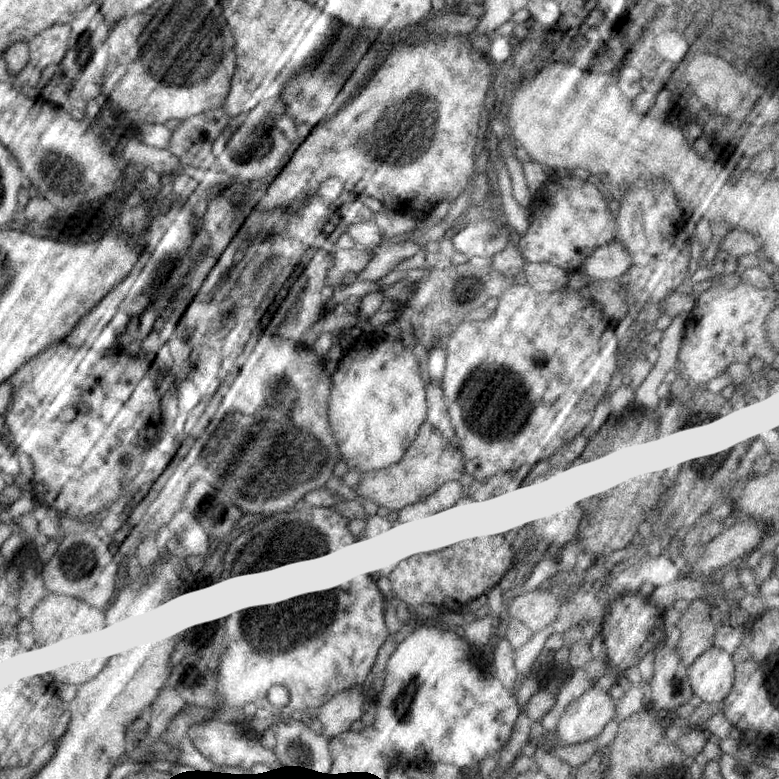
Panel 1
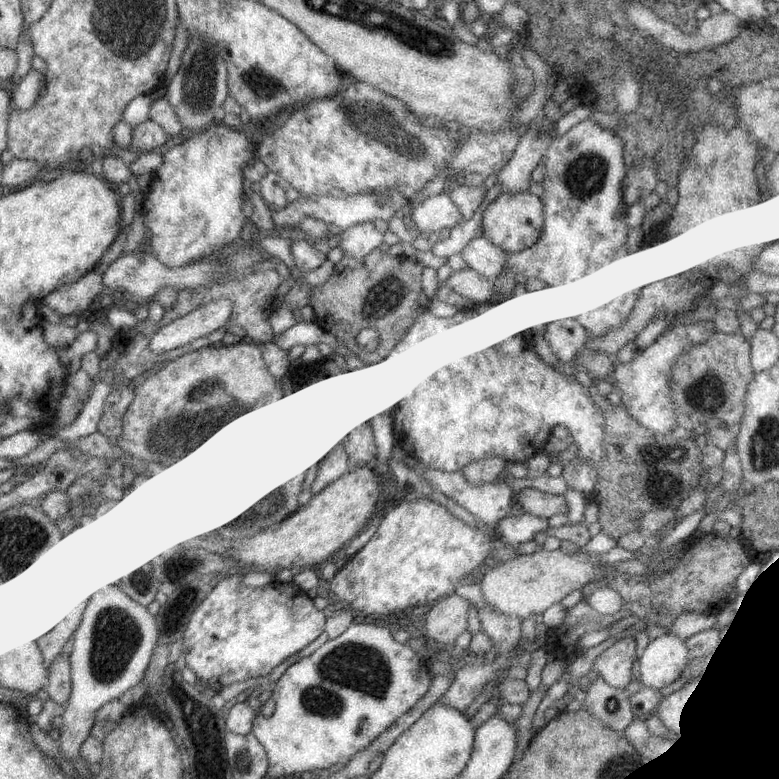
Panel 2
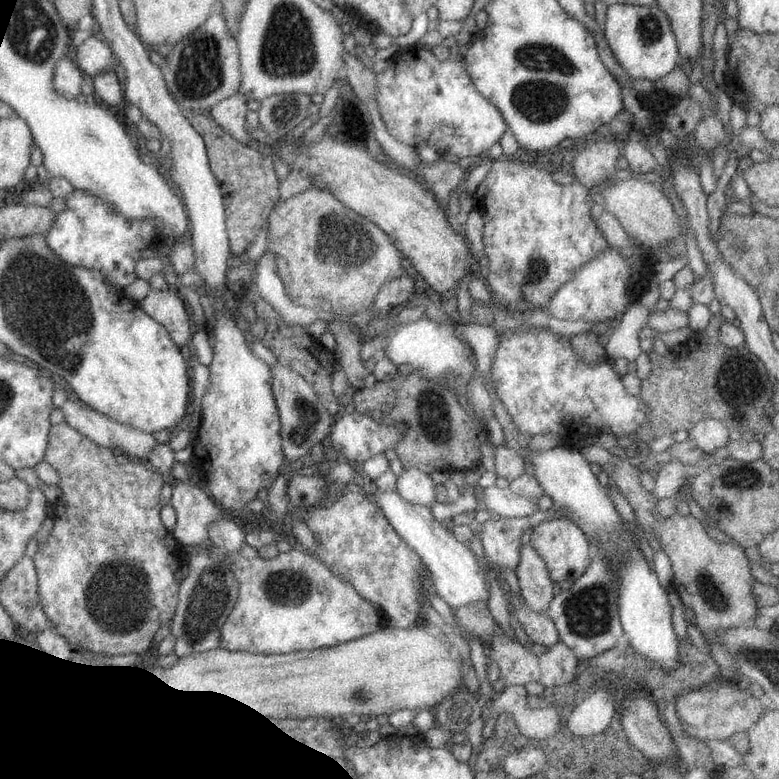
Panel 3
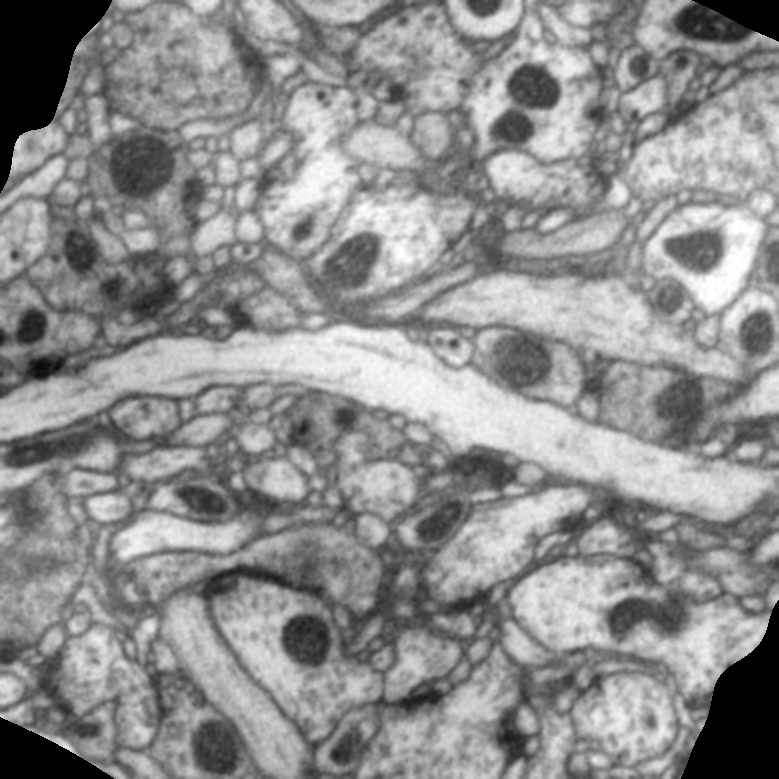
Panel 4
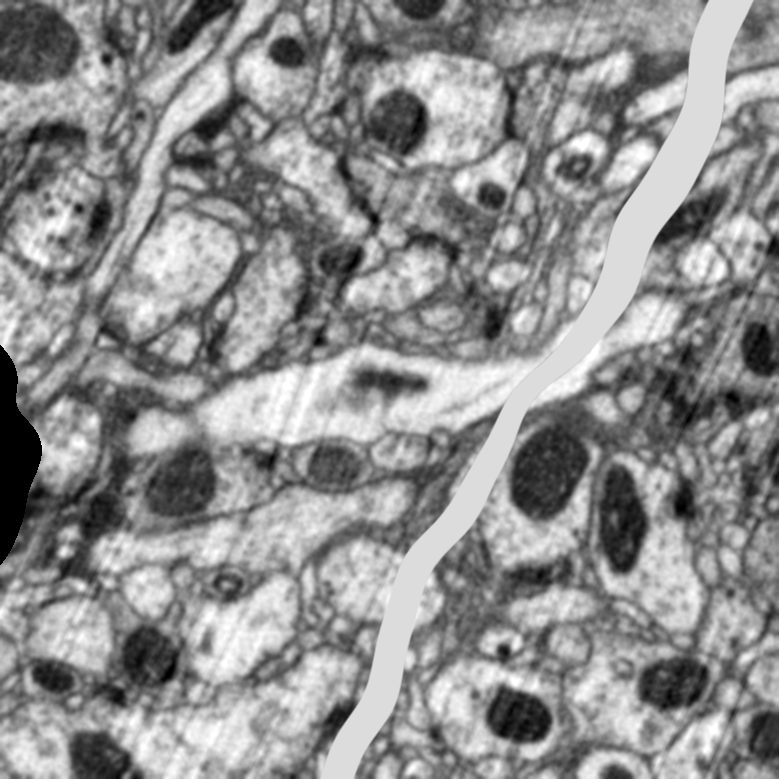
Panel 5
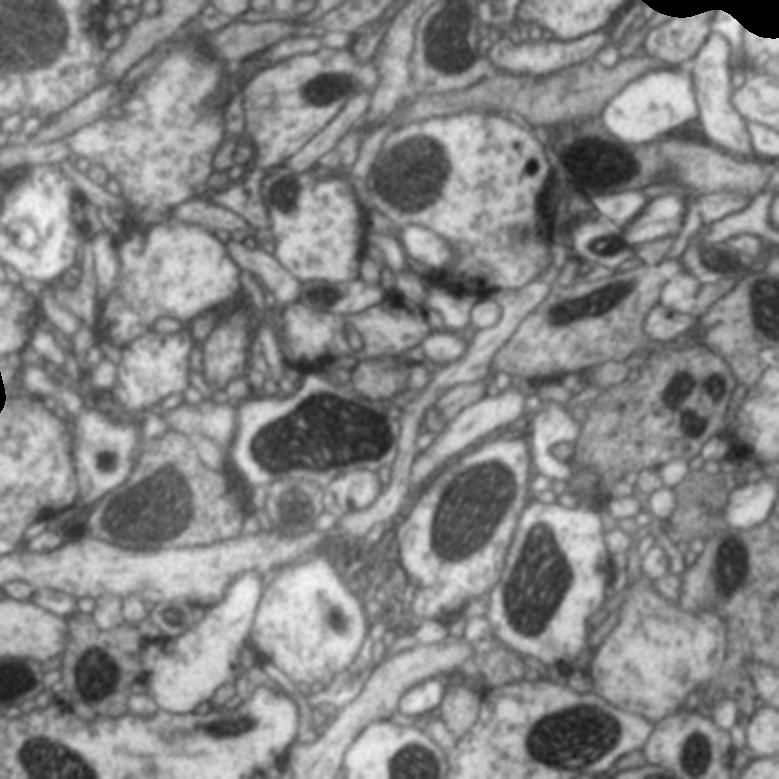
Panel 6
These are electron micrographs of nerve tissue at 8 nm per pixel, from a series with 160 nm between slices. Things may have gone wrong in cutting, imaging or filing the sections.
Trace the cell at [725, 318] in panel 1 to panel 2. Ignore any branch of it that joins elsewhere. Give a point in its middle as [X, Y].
[644, 387]

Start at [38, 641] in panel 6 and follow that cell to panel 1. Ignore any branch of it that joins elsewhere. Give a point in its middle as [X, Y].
[64, 630]

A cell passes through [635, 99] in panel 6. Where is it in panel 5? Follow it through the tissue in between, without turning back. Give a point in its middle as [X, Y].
[590, 83]

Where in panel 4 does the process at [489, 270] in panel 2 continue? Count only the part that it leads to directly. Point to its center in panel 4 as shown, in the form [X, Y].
[252, 438]

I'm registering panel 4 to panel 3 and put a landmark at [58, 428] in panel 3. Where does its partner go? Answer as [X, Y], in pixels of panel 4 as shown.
[579, 689]

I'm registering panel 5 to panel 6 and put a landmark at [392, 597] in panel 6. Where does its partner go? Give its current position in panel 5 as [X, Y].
[469, 553]

